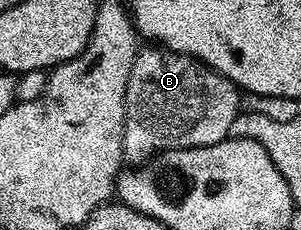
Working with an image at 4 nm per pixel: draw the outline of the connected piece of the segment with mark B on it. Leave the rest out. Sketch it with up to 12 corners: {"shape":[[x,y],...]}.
{"shape":[[141,47],[124,160],[220,143],[240,89],[207,63]]}

